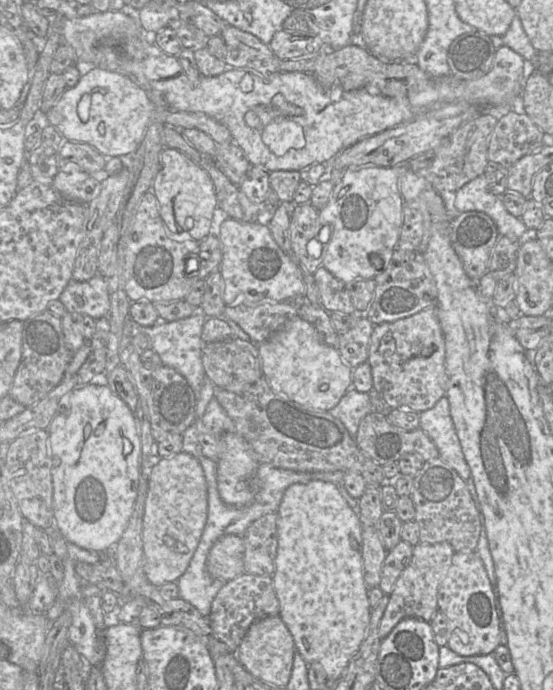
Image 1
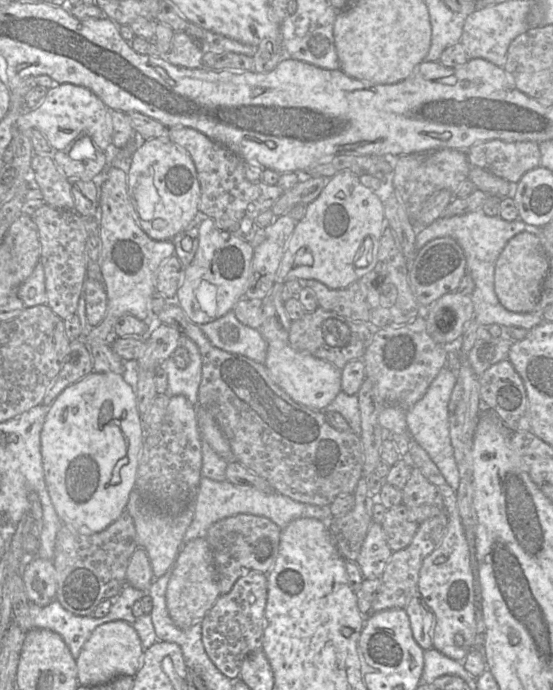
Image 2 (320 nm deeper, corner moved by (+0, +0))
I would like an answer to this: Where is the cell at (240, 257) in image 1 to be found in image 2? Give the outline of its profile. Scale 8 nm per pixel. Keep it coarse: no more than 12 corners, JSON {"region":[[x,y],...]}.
{"region":[[198,227],[175,302],[195,324],[231,311],[250,285],[252,245]]}

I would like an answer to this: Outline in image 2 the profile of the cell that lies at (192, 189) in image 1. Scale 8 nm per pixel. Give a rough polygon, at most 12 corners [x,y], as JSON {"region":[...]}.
{"region":[[168,138],[139,141],[127,191],[153,240],[199,212],[190,155]]}

